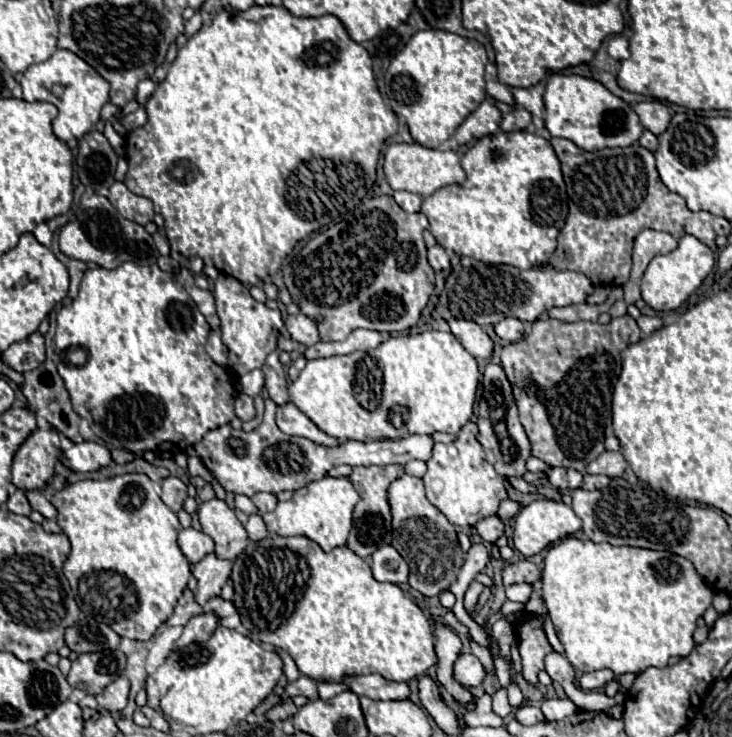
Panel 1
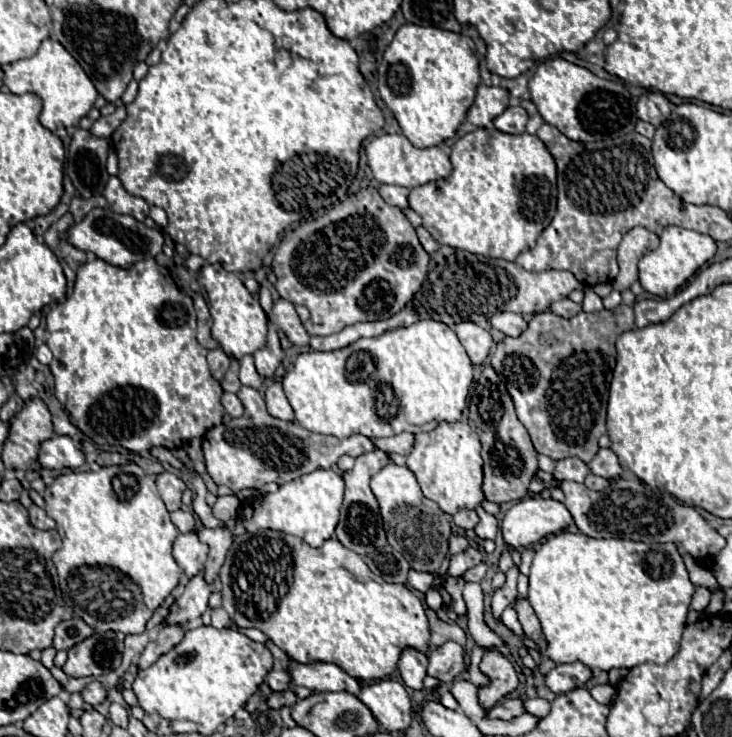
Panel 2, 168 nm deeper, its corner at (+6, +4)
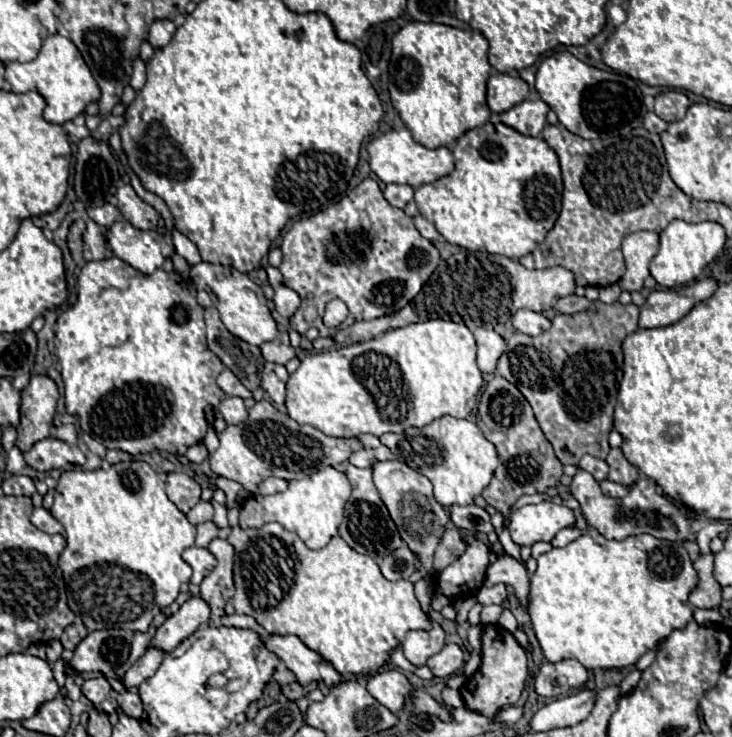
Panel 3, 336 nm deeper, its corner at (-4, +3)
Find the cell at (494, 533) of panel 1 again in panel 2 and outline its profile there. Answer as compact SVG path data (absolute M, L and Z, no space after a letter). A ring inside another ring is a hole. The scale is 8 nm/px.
M462 509L462 511L458 511L456 515L454 515L454 523L458 525L458 527L462 527L462 529L474 529L476 525L478 525L478 515L476 515L476 511L470 511L470 509Z

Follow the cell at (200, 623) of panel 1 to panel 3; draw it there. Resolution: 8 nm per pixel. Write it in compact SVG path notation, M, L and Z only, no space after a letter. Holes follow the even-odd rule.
M148 648L146 654L136 664L132 664L130 670L124 674L124 678L122 678L124 688L126 690L138 688L140 682L144 682L146 678L150 678L156 672L160 662L162 662L162 652L158 648Z

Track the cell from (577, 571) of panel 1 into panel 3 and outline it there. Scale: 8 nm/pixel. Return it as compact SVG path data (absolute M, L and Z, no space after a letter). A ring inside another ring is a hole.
M584 534L578 540L570 542L564 548L552 548L550 552L542 554L538 558L538 568L536 572L530 576L530 594L528 594L528 614L532 620L532 630L540 642L540 648L546 656L548 662L558 662L564 658L576 658L584 668L588 670L598 670L598 668L626 668L626 666L634 666L636 660L656 648L658 640L664 640L670 636L672 630L676 628L684 628L684 624L688 624L692 620L692 606L688 602L688 594L696 588L698 576L696 570L692 568L692 560L688 558L688 552L684 550L684 546L680 542L666 542L660 538L654 538L650 534L640 534L640 536L630 536L626 540L606 540L604 536L592 536L592 534Z

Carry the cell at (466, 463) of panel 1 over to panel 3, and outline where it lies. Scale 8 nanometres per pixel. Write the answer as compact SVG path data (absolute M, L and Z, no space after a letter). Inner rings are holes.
M442 416L424 428L410 428L402 434L382 434L380 442L388 446L390 452L398 456L398 460L416 468L434 484L434 498L444 508L454 504L472 504L474 496L478 496L488 486L498 466L494 444L484 438L482 430L472 420Z

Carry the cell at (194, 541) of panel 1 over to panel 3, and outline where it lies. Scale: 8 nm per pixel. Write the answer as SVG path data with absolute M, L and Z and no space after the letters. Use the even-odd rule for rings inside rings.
M198 546L188 548L182 554L182 558L192 566L192 572L194 572L192 578L190 578L192 584L200 584L212 572L212 568L216 566L216 558L206 548L198 548Z

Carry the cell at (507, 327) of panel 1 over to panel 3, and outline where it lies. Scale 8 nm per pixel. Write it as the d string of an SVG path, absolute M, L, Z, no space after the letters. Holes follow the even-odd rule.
M520 310L512 316L512 324L518 332L524 332L528 336L538 336L544 330L550 328L550 320L540 314L540 312L532 312L532 310Z

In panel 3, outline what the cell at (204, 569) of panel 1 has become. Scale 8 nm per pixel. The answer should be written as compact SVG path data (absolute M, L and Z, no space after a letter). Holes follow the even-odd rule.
M194 596L186 600L186 604L180 606L176 614L166 618L166 622L156 630L154 648L160 648L164 654L172 652L182 640L186 640L190 634L198 630L200 624L210 620L210 608L208 602L200 596Z

